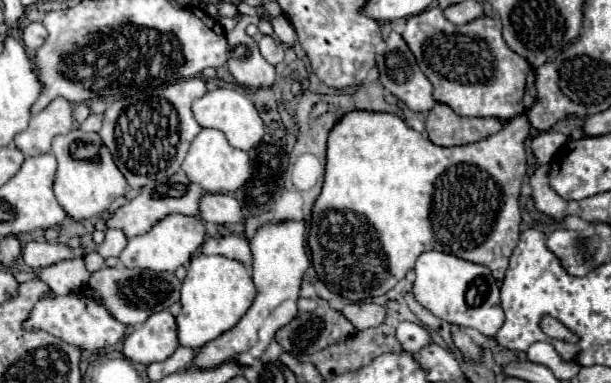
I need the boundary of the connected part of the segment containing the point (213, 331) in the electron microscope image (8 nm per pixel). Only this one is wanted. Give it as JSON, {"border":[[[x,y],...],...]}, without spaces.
{"border":[[[194,255],[180,293],[182,311],[176,317],[178,341],[184,347],[200,349],[238,323],[238,319],[252,305],[256,289],[252,283],[252,273],[244,263],[222,255]]]}

